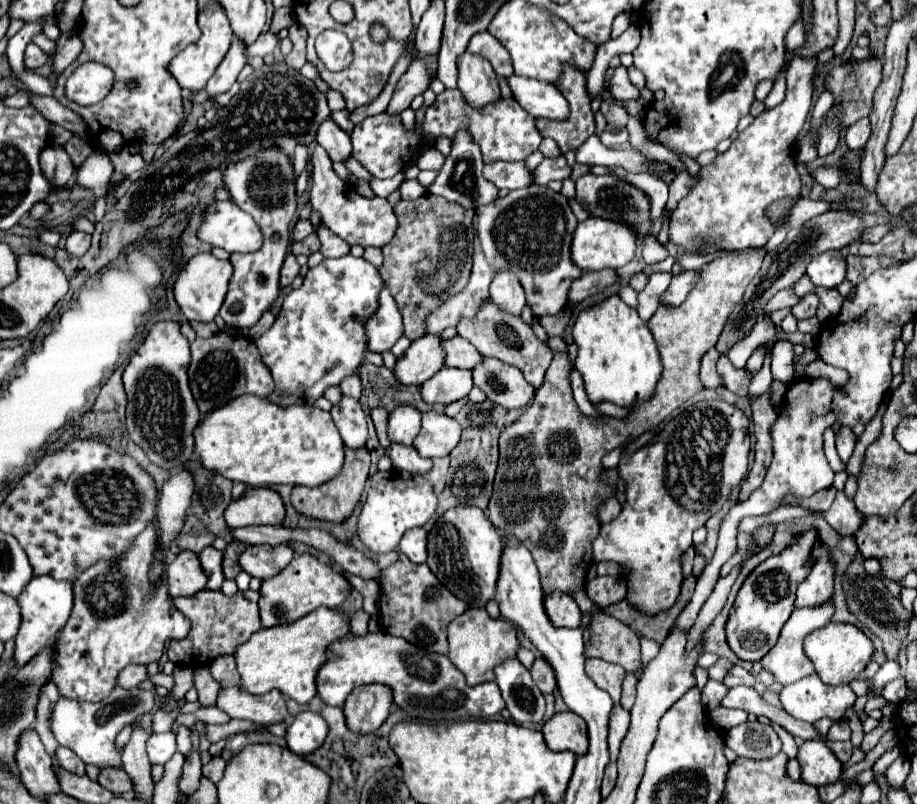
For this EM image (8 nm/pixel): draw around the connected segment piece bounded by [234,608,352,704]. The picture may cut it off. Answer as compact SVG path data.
M316 608L292 624L262 628L234 652L236 668L242 676L240 686L252 694L266 694L268 690L276 688L284 696L300 704L308 704L316 696L316 676L320 668L326 664L326 660L336 658L330 652L330 644L350 634L350 620L352 614Z

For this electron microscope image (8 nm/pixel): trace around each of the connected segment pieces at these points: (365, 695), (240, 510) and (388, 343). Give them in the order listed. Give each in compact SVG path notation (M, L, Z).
M384 684L358 686L344 702L346 726L354 734L370 734L382 726L392 706L392 690Z
M252 488L244 492L238 500L228 504L224 510L224 520L230 528L244 526L278 526L284 520L284 504L276 490L272 488Z
M388 288L380 294L380 308L372 320L368 320L368 350L386 352L404 336L404 324L396 302L392 300Z

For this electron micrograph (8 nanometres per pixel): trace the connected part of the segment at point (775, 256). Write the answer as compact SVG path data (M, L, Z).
M850 210L826 212L826 214L820 214L820 216L804 222L800 228L790 230L788 236L786 236L786 240L776 250L772 250L772 252L768 252L764 256L760 272L748 284L748 288L746 288L746 292L742 296L742 302L738 302L736 308L734 308L734 312L728 316L728 322L726 322L726 326L724 326L722 334L720 334L720 340L716 344L716 350L720 352L720 356L724 356L736 344L736 340L744 338L754 328L754 324L758 322L758 318L764 314L764 308L766 308L768 300L776 292L792 286L806 272L808 262L814 256L830 250L830 246L832 246L832 250L848 248L850 242L858 242L860 240L862 230L864 228L862 228L862 222L860 222L858 214L854 214Z

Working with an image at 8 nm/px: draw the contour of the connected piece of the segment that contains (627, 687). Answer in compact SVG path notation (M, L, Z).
M628 674L624 680L624 686L622 686L622 708L626 708L626 710L630 710L634 704L636 684L638 684L638 680L632 674Z

